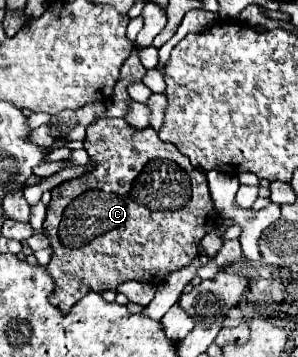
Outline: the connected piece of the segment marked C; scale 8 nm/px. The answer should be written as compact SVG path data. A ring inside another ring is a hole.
M100 118L88 126L84 150L90 156L92 168L52 190L52 200L46 208L44 220L50 248L54 250L52 260L46 266L56 282L50 302L62 314L70 312L70 308L88 292L116 290L118 284L126 280L164 282L170 272L188 266L200 254L196 248L200 246L202 236L214 228L214 214L218 214L214 212L214 202L206 188L206 172L194 168L190 160L174 148L174 144L162 142L158 132L152 128L136 130L130 128L124 118Z

